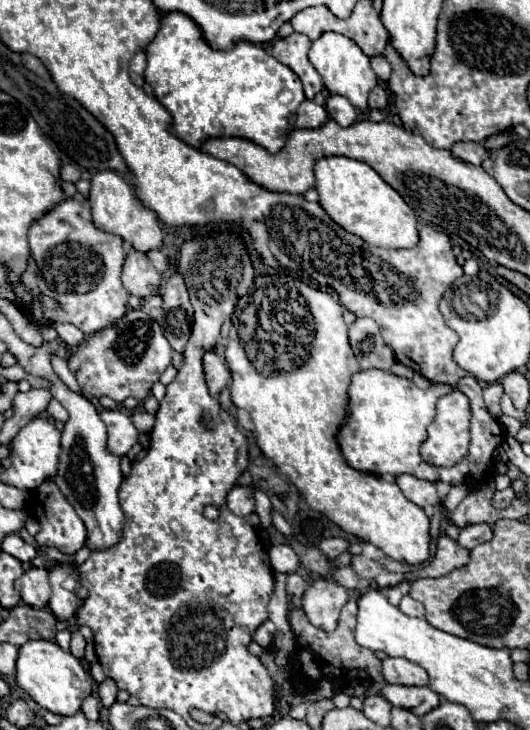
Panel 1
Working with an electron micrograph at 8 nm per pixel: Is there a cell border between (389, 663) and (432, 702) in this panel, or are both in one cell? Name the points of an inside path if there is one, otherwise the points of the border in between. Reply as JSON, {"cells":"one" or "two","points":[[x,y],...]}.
{"cells":"two","points":[[385,683],[404,686],[429,686]]}

